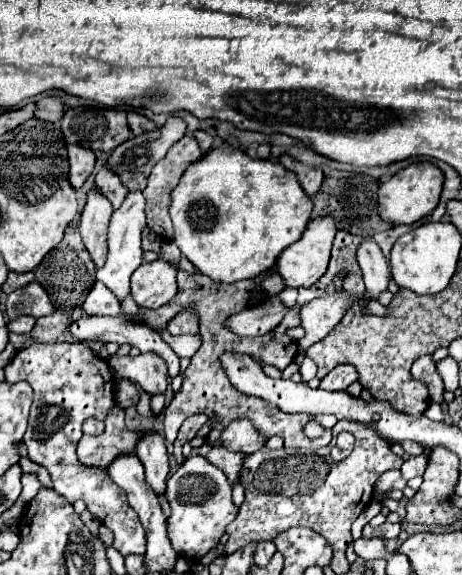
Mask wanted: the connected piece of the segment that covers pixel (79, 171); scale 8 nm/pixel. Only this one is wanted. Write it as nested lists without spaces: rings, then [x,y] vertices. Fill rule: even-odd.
[[[71,145],[69,147],[69,181],[75,189],[79,189],[85,179],[93,173],[95,167],[95,153],[83,145]]]

